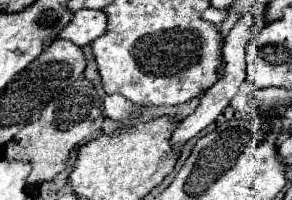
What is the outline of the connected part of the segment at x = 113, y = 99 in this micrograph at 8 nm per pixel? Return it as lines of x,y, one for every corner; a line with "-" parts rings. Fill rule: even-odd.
112,94
112,96
106,96
104,100
104,112
106,116
114,118
114,120
128,120
134,112
134,104
126,98
122,98
120,94

